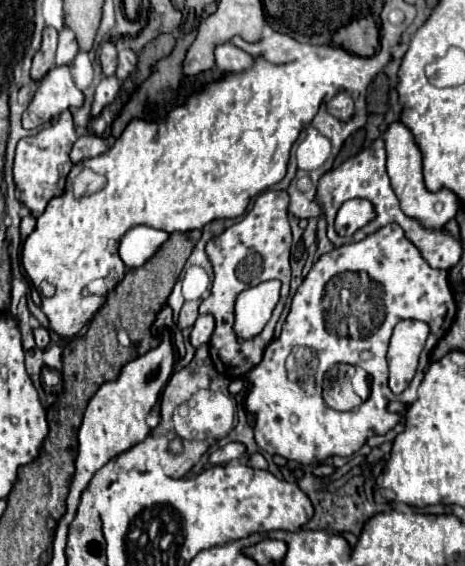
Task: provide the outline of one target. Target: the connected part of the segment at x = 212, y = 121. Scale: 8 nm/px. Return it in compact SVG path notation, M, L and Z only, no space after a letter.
M255 58L253 68L249 68L247 72L243 72L243 74L227 74L219 82L211 82L203 85L199 89L199 92L191 92L181 106L171 107L167 111L167 114L157 115L156 118L150 118L149 120L133 120L125 128L125 132L121 134L121 138L115 142L113 148L109 148L105 154L101 154L97 158L91 158L91 160L83 162L93 172L105 176L107 178L107 184L101 190L93 192L93 194L85 194L83 198L53 198L49 202L49 206L45 208L45 212L37 218L37 228L33 230L33 234L23 244L23 266L25 266L25 272L31 278L33 286L37 290L41 290L41 282L49 282L49 284L55 286L55 294L51 298L45 298L43 296L43 300L41 300L41 310L49 318L51 330L55 330L63 338L73 338L103 308L103 304L107 302L109 292L123 280L123 276L127 272L127 266L119 258L119 252L117 250L119 250L119 242L121 242L123 234L127 230L131 230L133 226L145 224L145 226L159 228L159 230L165 230L165 232L171 234L171 232L201 230L205 224L209 224L213 220L219 220L219 218L239 218L247 210L251 198L255 198L259 192L275 186L285 176L287 160L289 160L289 150L291 150L293 142L297 140L299 132L305 126L309 126L309 122L313 120L313 116L317 114L317 110L319 110L319 106L323 102L323 96L325 96L323 90L313 80L313 74L309 72L309 68L307 68L305 62L289 62L289 64L283 64L283 66L273 66L271 62L265 62L263 58Z

